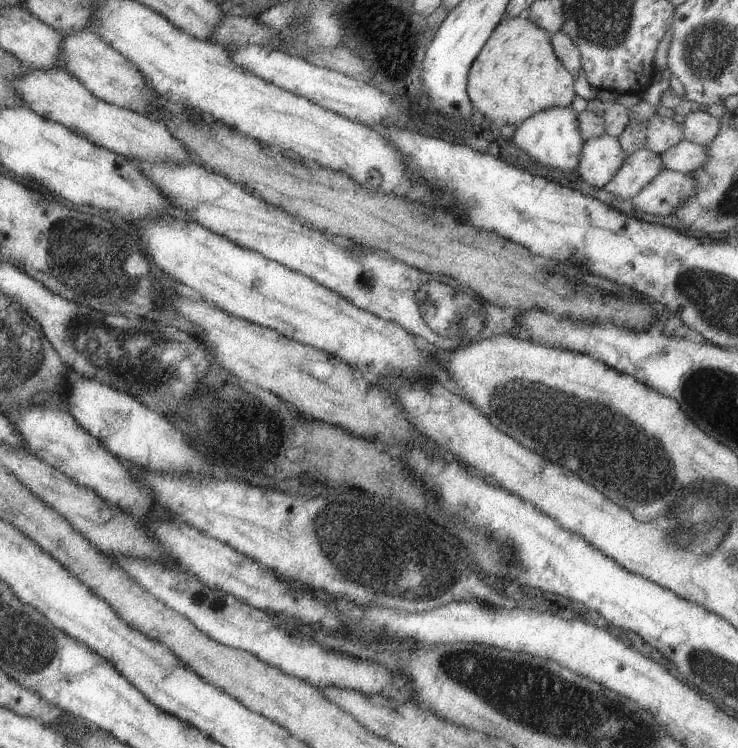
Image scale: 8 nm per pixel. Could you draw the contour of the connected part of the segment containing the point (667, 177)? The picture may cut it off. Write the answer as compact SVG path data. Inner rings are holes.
M661 170L649 184L645 184L629 202L627 208L635 208L641 214L671 216L675 208L695 194L695 180L691 174Z

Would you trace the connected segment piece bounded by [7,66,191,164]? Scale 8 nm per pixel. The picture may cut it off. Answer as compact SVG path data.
M25 66L15 78L9 78L7 84L9 88L13 88L15 96L21 98L25 108L31 108L35 114L61 124L71 132L115 154L121 154L125 158L135 158L139 162L169 160L173 164L185 164L191 160L191 154L187 152L187 148L183 148L183 144L175 136L171 136L171 132L165 128L163 122L157 122L157 118L143 116L129 108L119 108L99 100L83 86L83 82L79 82L75 76L71 76L63 68L31 70L29 66Z

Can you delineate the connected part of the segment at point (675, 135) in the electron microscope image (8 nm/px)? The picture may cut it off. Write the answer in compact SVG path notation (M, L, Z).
M651 116L647 120L647 130L645 130L645 148L655 152L655 154L663 154L665 150L669 150L671 146L675 146L677 142L681 142L681 124L673 122L671 118L663 118L663 116Z

